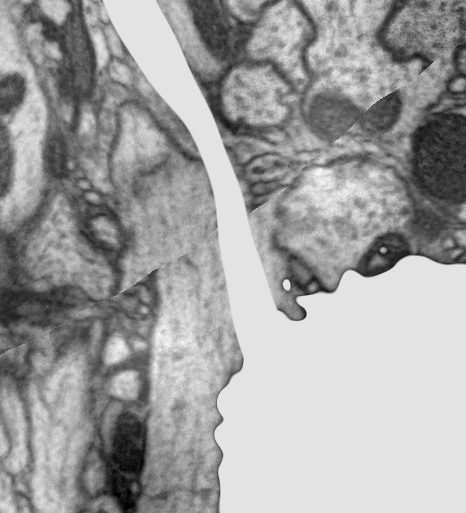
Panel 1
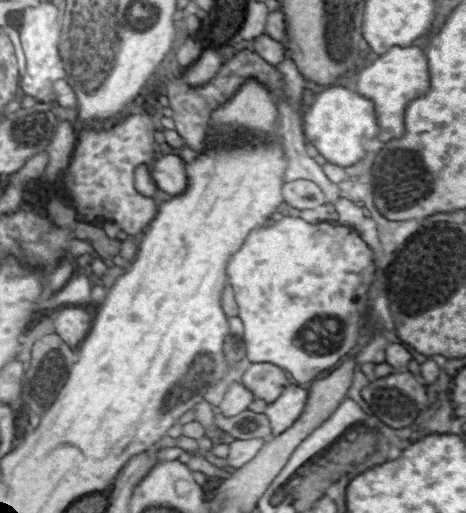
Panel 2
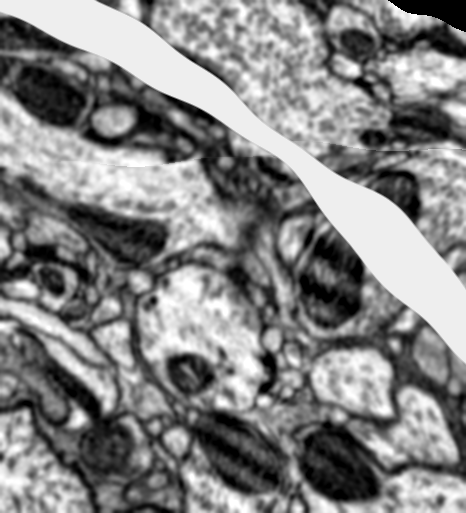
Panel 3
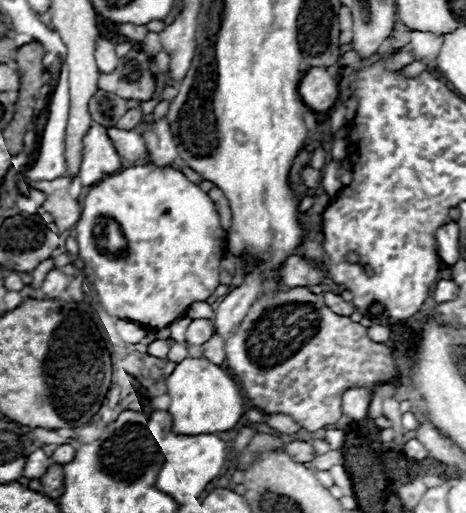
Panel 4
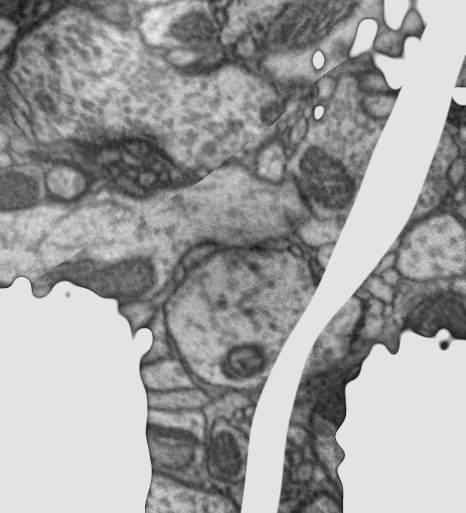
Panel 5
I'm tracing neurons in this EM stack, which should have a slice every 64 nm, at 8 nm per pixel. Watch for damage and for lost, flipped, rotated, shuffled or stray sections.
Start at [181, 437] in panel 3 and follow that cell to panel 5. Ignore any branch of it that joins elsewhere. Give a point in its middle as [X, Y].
[296, 435]

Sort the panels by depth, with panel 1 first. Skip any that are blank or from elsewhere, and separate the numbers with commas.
1, 2, 5, 4, 3

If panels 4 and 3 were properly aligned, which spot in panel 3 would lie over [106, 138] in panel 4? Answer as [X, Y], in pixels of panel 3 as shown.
[101, 323]

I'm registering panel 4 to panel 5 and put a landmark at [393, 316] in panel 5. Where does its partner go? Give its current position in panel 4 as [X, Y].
[136, 355]

